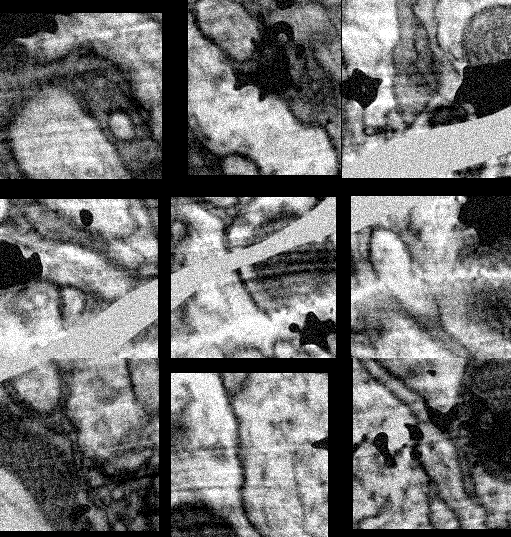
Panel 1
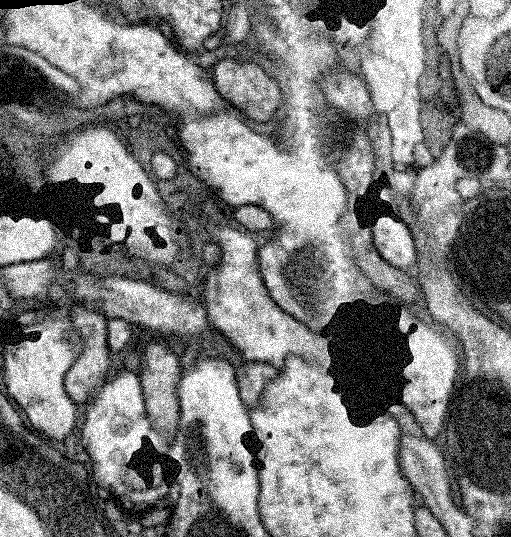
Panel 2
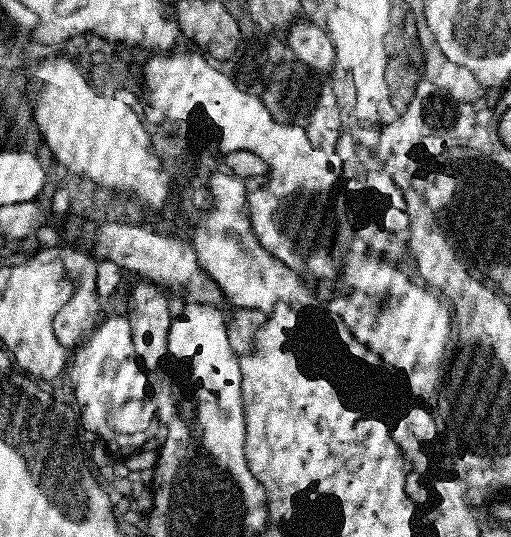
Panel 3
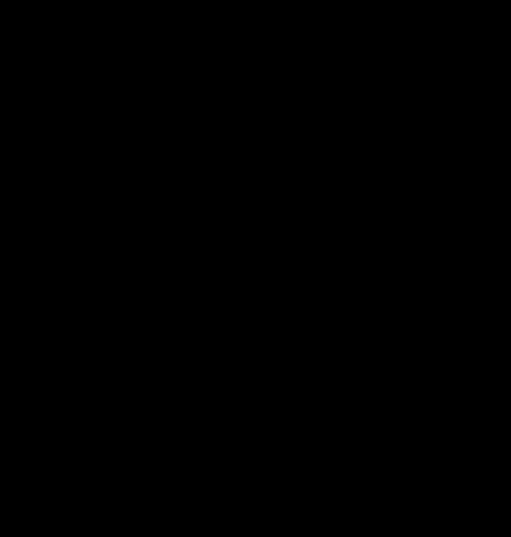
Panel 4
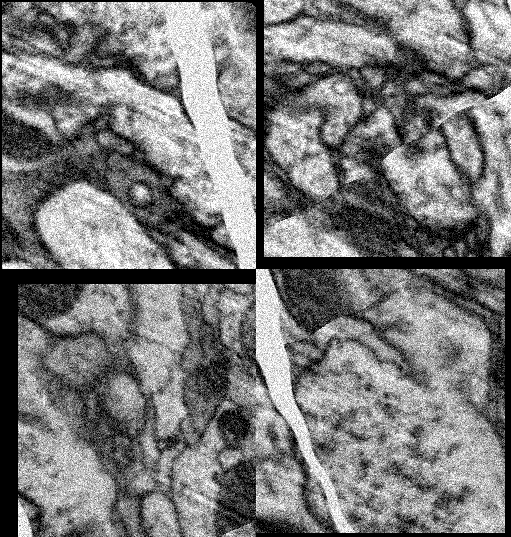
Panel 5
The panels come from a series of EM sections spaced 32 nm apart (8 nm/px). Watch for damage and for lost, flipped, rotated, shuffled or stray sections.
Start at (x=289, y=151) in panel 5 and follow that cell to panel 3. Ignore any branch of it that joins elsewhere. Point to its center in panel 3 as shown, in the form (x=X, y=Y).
(x=25, y=298)

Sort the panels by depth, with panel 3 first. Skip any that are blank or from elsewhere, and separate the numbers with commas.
3, 2, 1, 5

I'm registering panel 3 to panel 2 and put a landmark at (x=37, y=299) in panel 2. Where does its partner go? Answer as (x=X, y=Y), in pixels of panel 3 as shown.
(x=27, y=241)

